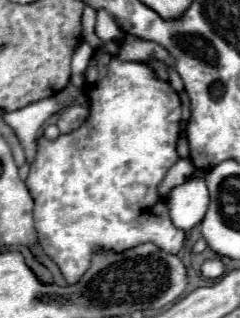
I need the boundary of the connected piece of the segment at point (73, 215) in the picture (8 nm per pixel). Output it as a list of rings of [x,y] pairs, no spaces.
[[[96,53],[94,59],[90,61],[90,67],[86,69],[86,85],[88,89],[84,89],[88,93],[88,99],[90,99],[90,117],[88,121],[68,133],[68,135],[60,135],[56,141],[48,141],[46,137],[40,137],[38,139],[38,155],[36,155],[36,161],[30,165],[30,175],[26,179],[26,187],[30,189],[32,197],[34,197],[34,221],[36,221],[36,229],[38,229],[38,241],[44,249],[44,253],[60,267],[64,279],[74,285],[82,279],[82,275],[90,269],[90,263],[92,263],[92,255],[96,253],[98,247],[102,249],[108,249],[108,251],[116,251],[116,253],[124,253],[126,249],[132,249],[136,245],[142,245],[142,243],[154,243],[156,247],[160,249],[166,249],[166,253],[178,253],[182,249],[182,243],[184,243],[184,237],[186,233],[176,229],[168,217],[168,209],[166,209],[166,203],[160,199],[160,195],[156,193],[160,181],[164,179],[166,171],[178,161],[178,153],[176,153],[176,141],[178,141],[178,133],[180,133],[180,121],[181,121],[181,102],[180,97],[168,81],[162,81],[158,79],[152,69],[146,65],[146,63],[120,63],[118,59],[114,59],[112,55],[108,53]]]

